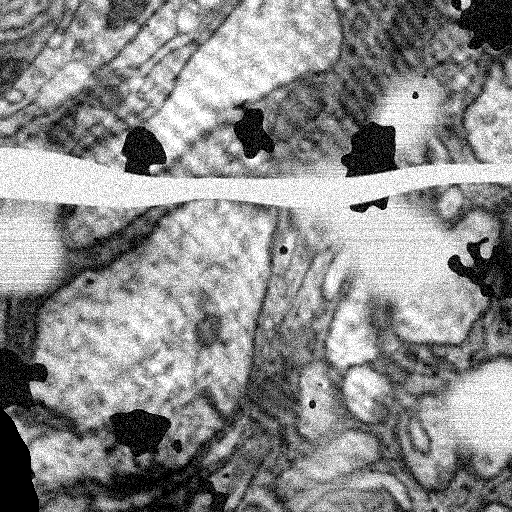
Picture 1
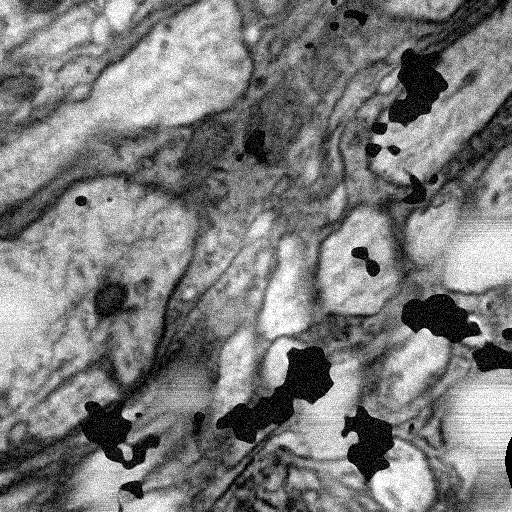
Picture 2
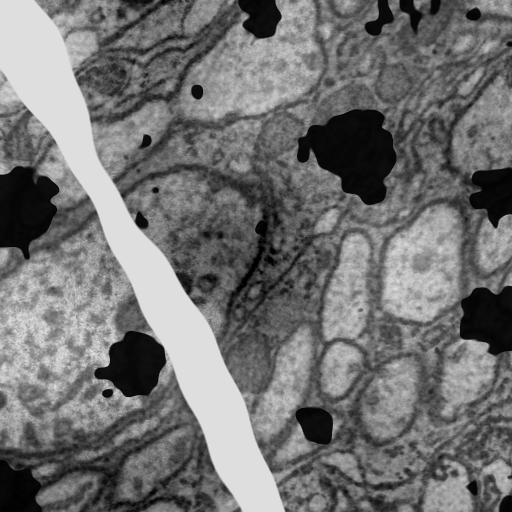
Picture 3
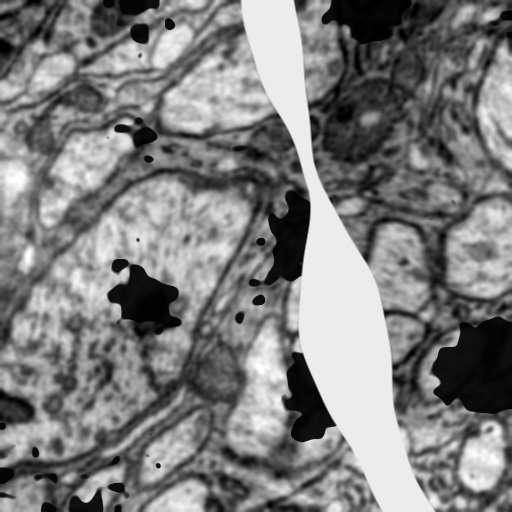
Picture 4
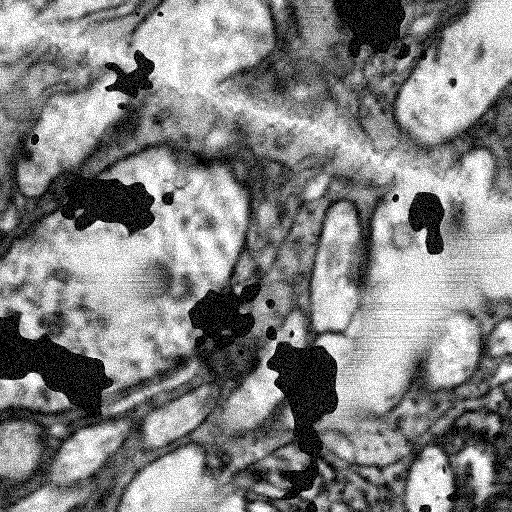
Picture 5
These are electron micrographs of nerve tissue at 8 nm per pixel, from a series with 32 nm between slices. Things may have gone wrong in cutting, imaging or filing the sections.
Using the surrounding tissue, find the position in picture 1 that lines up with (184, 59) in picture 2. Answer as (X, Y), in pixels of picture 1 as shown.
(283, 14)

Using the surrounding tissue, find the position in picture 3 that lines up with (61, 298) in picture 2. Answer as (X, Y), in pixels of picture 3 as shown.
(83, 314)

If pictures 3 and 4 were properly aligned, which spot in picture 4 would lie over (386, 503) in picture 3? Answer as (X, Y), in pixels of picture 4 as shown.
(428, 467)

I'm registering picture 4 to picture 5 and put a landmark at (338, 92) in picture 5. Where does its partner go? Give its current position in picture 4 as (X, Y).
(409, 111)

